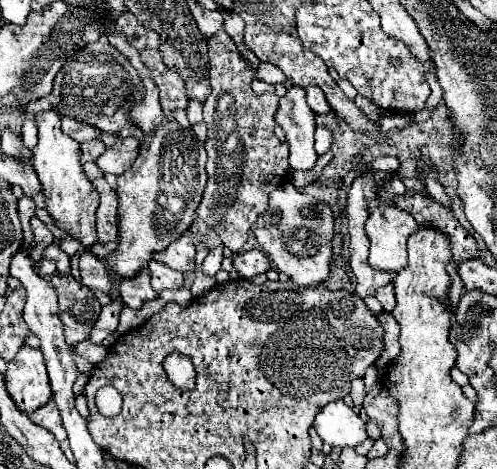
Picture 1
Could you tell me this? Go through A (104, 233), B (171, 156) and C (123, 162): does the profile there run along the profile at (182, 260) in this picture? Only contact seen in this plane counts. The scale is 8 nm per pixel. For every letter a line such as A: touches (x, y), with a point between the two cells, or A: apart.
A: apart
B: touches (168, 245)
C: apart

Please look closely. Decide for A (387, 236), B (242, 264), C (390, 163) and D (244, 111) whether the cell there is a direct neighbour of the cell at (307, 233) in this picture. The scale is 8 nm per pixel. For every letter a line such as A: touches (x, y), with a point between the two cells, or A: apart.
A: apart
B: touches (267, 257)
C: apart
D: touches (267, 204)

